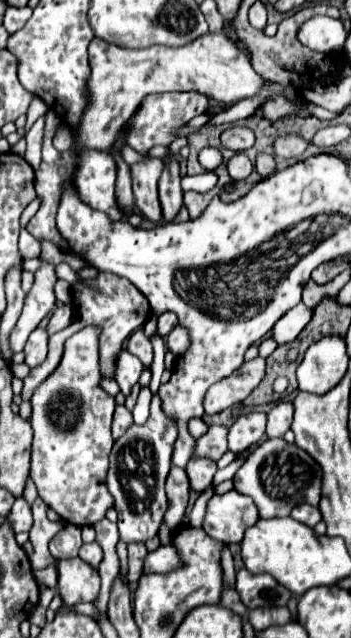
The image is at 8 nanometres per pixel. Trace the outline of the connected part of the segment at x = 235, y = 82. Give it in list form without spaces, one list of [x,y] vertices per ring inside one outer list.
[[[207,32],[193,40],[193,44],[181,48],[117,48],[115,44],[105,44],[105,40],[95,38],[89,44],[89,64],[89,108],[77,128],[75,150],[109,150],[121,126],[149,94],[197,90],[215,98],[219,104],[231,106],[255,96],[267,81],[253,70],[248,53],[219,32]]]

